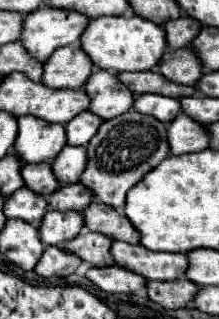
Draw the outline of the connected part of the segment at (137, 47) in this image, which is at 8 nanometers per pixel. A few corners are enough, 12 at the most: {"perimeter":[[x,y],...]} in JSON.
{"perimeter":[[140,16],[88,22],[80,46],[110,72],[152,70],[164,28]]}

